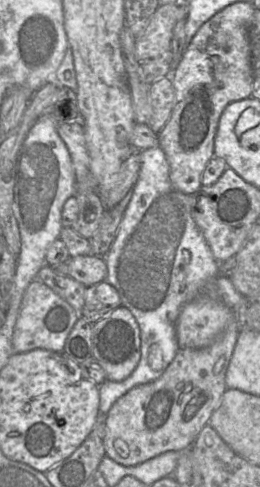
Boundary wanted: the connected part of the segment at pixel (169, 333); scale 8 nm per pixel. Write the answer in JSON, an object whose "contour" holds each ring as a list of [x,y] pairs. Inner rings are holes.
{"contour":[[[154,147],[142,150],[140,153],[141,159],[141,166],[138,175],[137,182],[135,184],[131,199],[126,207],[124,212],[123,218],[120,222],[116,237],[112,246],[110,247],[107,254],[104,256],[105,263],[107,266],[107,277],[106,282],[110,283],[118,292],[122,307],[126,307],[130,310],[130,312],[135,317],[139,328],[140,328],[140,336],[141,336],[141,357],[140,361],[133,371],[133,373],[123,381],[108,381],[106,380],[103,384],[99,385],[99,410],[100,415],[106,415],[109,410],[111,409],[112,405],[124,394],[126,394],[130,389],[143,385],[158,379],[168,365],[173,361],[174,357],[176,356],[177,352],[179,351],[179,346],[177,343],[176,338],[176,330],[175,330],[175,323],[176,320],[182,310],[182,308],[189,302],[196,299],[199,295],[206,293],[208,289],[213,290],[215,296],[220,299],[224,304],[226,304],[229,308],[231,308],[234,312],[242,305],[242,301],[244,296],[237,292],[234,288],[230,278],[228,276],[223,275],[219,271],[219,262],[214,258],[210,247],[208,246],[207,242],[205,241],[201,231],[198,229],[197,225],[195,224],[192,215],[191,215],[191,206],[192,206],[192,195],[184,194],[182,192],[177,191],[171,184],[170,181],[170,168],[169,163],[167,161],[166,155],[160,147]]]}

